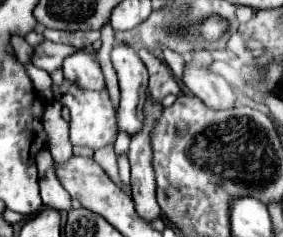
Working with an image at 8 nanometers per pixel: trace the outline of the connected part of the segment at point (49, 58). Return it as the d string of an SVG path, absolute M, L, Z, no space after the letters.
M45 39L33 47L33 65L51 73L53 69L61 67L63 59L67 55L71 55L73 51L75 51L75 47L71 47L71 45L59 45L59 43Z

